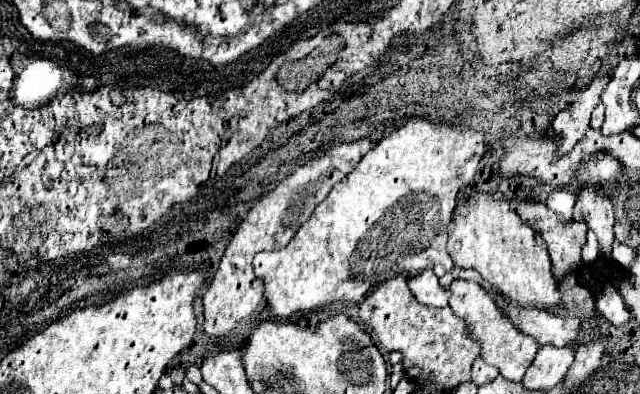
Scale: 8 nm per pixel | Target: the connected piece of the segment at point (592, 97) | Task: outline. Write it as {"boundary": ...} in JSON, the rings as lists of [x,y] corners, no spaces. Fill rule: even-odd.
{"boundary":[[[609,75],[595,77],[589,87],[571,103],[569,109],[555,115],[551,123],[553,135],[561,141],[557,147],[557,155],[565,155],[565,151],[571,151],[575,143],[587,133],[591,113],[601,101],[601,91],[605,89],[605,83],[609,81]]]}

